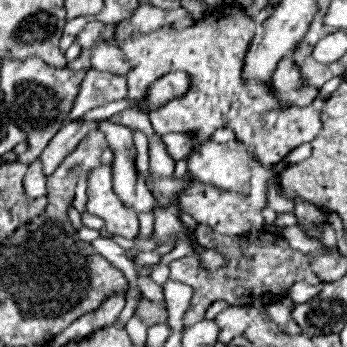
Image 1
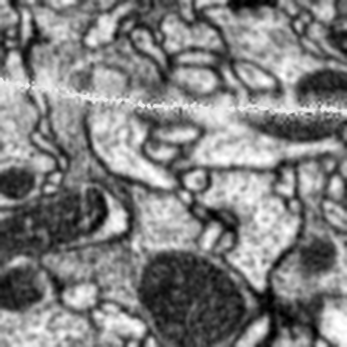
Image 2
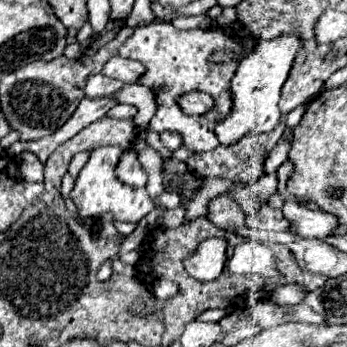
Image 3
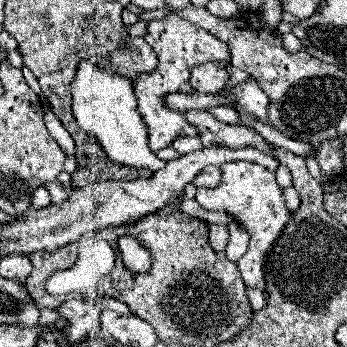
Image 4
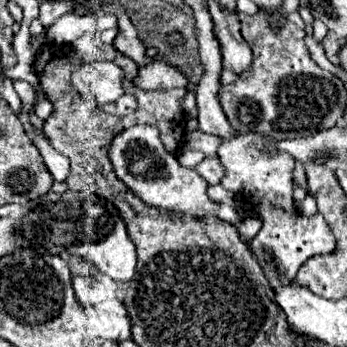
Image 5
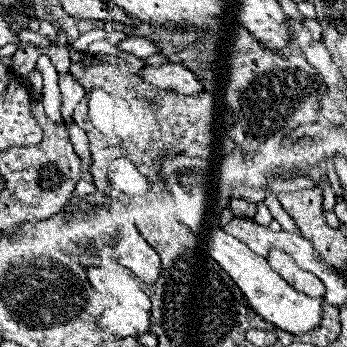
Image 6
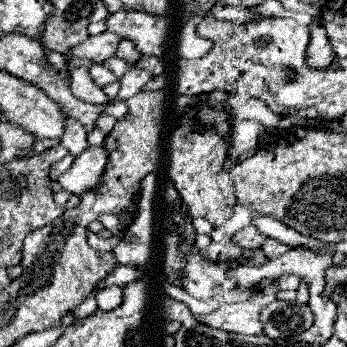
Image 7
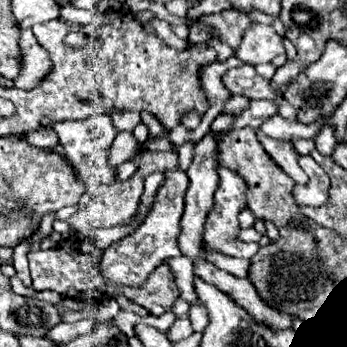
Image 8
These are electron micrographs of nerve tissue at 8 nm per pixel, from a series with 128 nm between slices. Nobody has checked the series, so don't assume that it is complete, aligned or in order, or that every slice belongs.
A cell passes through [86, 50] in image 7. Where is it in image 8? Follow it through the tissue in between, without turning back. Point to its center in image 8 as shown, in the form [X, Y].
[261, 44]

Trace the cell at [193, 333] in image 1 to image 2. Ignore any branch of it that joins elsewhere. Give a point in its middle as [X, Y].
[130, 328]

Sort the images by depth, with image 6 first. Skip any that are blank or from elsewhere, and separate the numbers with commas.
6, 5, 2, 4, 3, 1, 8, 7

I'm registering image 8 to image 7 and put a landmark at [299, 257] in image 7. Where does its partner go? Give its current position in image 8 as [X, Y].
[26, 257]

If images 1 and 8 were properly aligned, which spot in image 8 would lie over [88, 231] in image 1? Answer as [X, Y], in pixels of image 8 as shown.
[258, 227]

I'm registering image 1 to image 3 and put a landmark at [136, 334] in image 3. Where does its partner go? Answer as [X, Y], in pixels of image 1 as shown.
[134, 335]

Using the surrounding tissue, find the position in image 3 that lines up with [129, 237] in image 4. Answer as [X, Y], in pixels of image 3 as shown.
[213, 239]

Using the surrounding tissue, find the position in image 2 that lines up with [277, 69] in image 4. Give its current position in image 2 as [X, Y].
[287, 67]

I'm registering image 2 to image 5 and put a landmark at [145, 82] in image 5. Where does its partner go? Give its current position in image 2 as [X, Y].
[146, 84]

